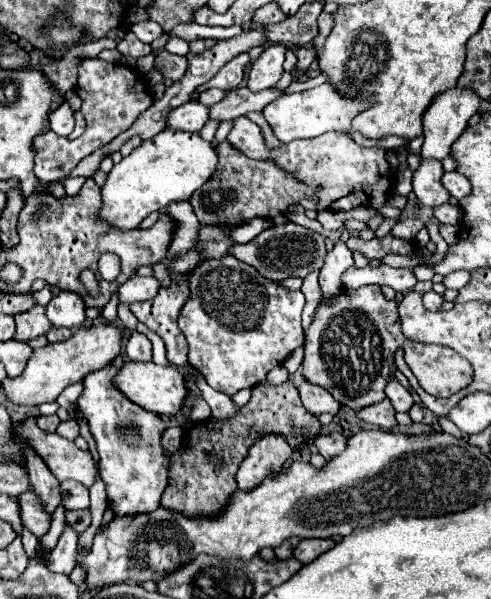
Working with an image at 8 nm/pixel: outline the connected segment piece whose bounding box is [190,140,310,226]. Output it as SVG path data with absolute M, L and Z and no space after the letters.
M228 140L220 142L216 146L218 152L218 168L212 180L208 180L194 196L190 198L190 204L194 208L194 214L198 216L200 224L218 224L228 222L232 226L244 224L252 218L276 218L280 214L286 214L288 206L298 204L306 198L306 192L310 188L302 182L298 182L292 174L286 174L282 168L278 168L274 162L268 160L250 160L242 152L238 152Z

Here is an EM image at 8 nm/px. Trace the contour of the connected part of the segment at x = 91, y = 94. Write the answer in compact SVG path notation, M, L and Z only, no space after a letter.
M86 58L80 62L76 94L82 100L82 116L86 118L86 130L76 140L62 138L52 130L34 138L34 174L40 182L50 184L54 180L62 180L84 156L92 154L94 150L112 142L118 134L128 130L138 120L138 116L154 102L152 94L142 88L142 80L132 74L132 68L120 62L104 62L100 58Z

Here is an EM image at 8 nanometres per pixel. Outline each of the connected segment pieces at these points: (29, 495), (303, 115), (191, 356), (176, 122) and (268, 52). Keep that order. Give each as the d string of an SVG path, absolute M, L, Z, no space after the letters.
M24 492L22 496L18 496L20 500L20 516L22 516L22 524L36 536L42 538L48 528L50 528L50 520L52 516L42 508L42 502L38 500L38 496L34 496L34 492Z
M324 82L312 90L304 90L304 92L294 92L294 94L284 94L280 96L278 100L270 102L266 108L264 108L264 118L268 120L268 124L274 128L274 134L280 142L288 144L296 138L316 138L324 132L330 132L330 130L336 130L336 132L344 132L348 134L358 146L382 146L384 150L396 150L396 148L402 148L408 144L406 138L398 138L398 136L386 136L382 140L370 140L370 138L364 138L360 132L354 132L352 130L352 120L354 116L358 116L358 112L362 112L364 108L370 108L374 100L370 96L360 96L360 98L348 98L348 96L342 96L330 82Z
M234 256L204 260L190 274L190 300L184 304L178 318L178 328L188 342L188 362L218 392L232 396L244 388L252 388L258 382L264 382L274 366L280 366L292 350L304 344L304 332L300 326L302 308L304 294L300 290L288 290L278 282L266 280L252 266Z
M190 100L186 104L182 104L180 108L176 108L174 112L170 112L168 116L168 128L174 130L188 130L188 132L200 132L202 126L210 120L210 108L200 104L198 100Z
M272 44L272 46L266 46L264 52L252 62L252 68L248 74L248 88L252 92L260 92L278 84L284 72L282 68L284 54L286 54L286 46Z

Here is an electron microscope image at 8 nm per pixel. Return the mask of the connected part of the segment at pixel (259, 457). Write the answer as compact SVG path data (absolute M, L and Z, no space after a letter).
M264 436L250 448L246 460L242 462L242 468L238 470L238 490L244 492L256 488L268 474L280 472L290 456L292 448L284 436Z

